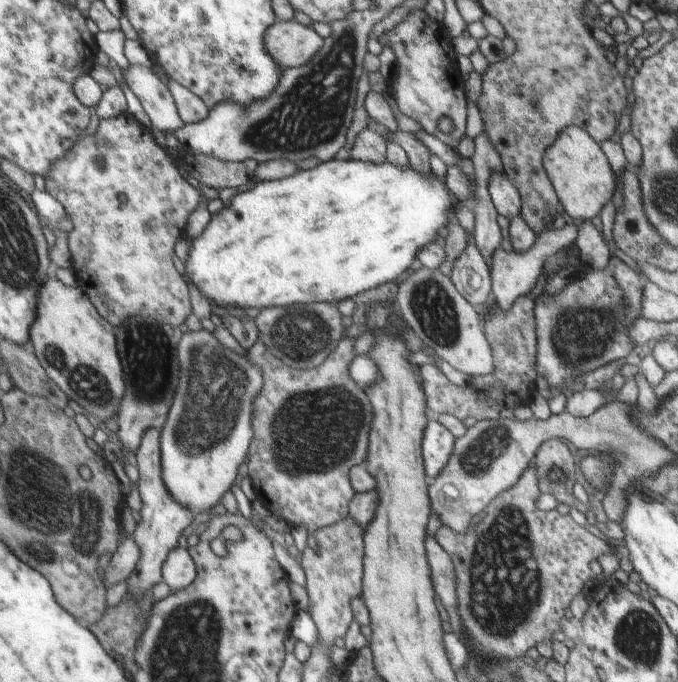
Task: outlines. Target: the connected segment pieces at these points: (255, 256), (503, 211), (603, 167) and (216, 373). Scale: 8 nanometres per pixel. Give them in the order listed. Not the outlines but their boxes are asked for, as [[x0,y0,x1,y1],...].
[[184,159,452,309],[487,173,520,221],[542,126,613,223],[162,329,263,514]]

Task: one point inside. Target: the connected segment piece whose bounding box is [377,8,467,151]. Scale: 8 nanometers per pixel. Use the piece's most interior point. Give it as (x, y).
(424, 83)

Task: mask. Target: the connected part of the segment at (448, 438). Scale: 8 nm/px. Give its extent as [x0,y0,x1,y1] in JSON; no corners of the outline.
[422,420,455,480]

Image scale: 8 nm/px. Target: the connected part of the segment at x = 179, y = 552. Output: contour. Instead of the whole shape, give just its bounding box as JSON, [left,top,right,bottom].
[162,547,198,591]

